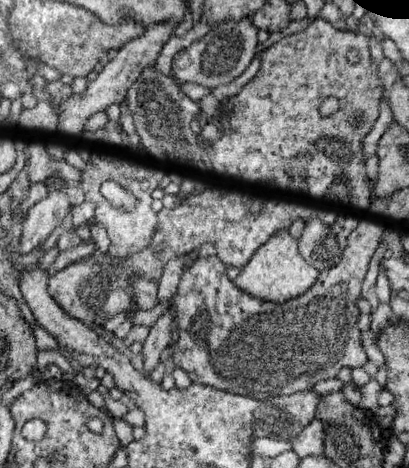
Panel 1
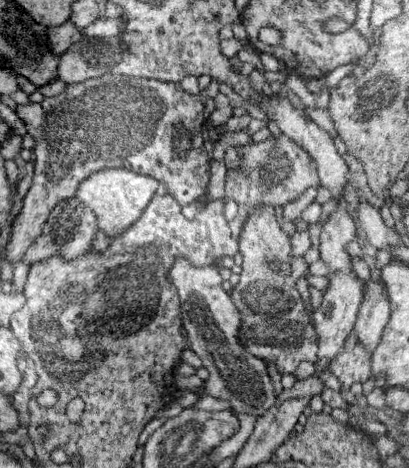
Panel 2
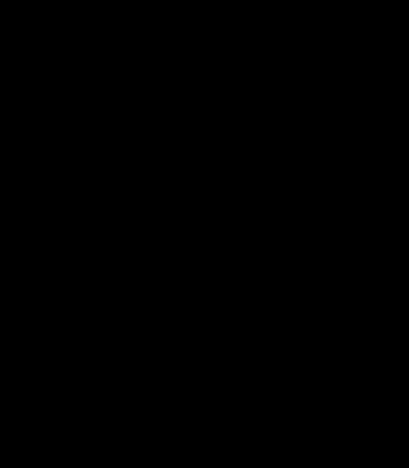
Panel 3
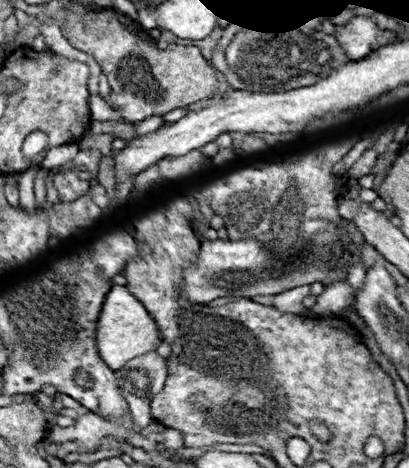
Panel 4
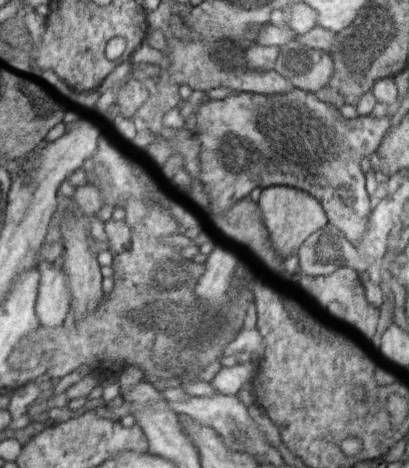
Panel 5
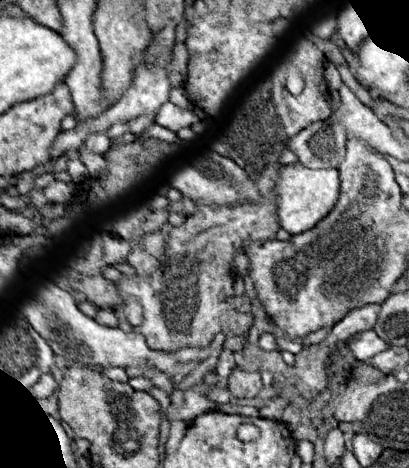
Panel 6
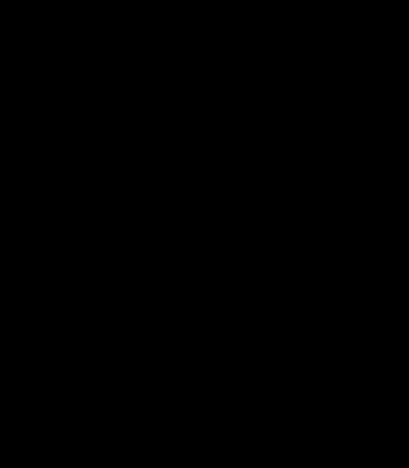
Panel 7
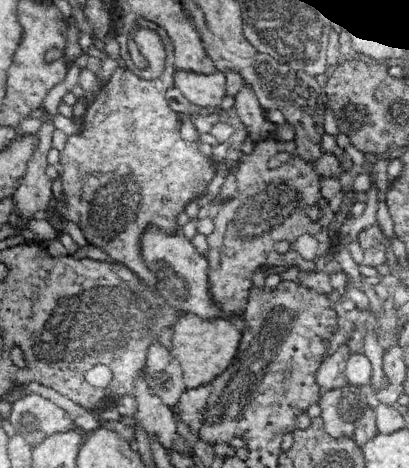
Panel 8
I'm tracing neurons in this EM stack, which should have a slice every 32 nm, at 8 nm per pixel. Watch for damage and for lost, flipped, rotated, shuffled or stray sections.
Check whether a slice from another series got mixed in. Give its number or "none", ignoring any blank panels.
none

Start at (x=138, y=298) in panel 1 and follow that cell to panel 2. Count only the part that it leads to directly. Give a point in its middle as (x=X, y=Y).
(x=233, y=159)

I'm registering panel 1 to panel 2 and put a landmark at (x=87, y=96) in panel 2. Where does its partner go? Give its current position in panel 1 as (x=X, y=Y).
(x=292, y=375)

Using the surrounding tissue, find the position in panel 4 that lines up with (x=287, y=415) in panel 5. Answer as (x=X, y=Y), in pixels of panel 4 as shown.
(x=359, y=366)

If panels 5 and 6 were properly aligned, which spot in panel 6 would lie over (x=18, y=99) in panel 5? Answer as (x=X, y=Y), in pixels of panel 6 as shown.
(x=105, y=430)

